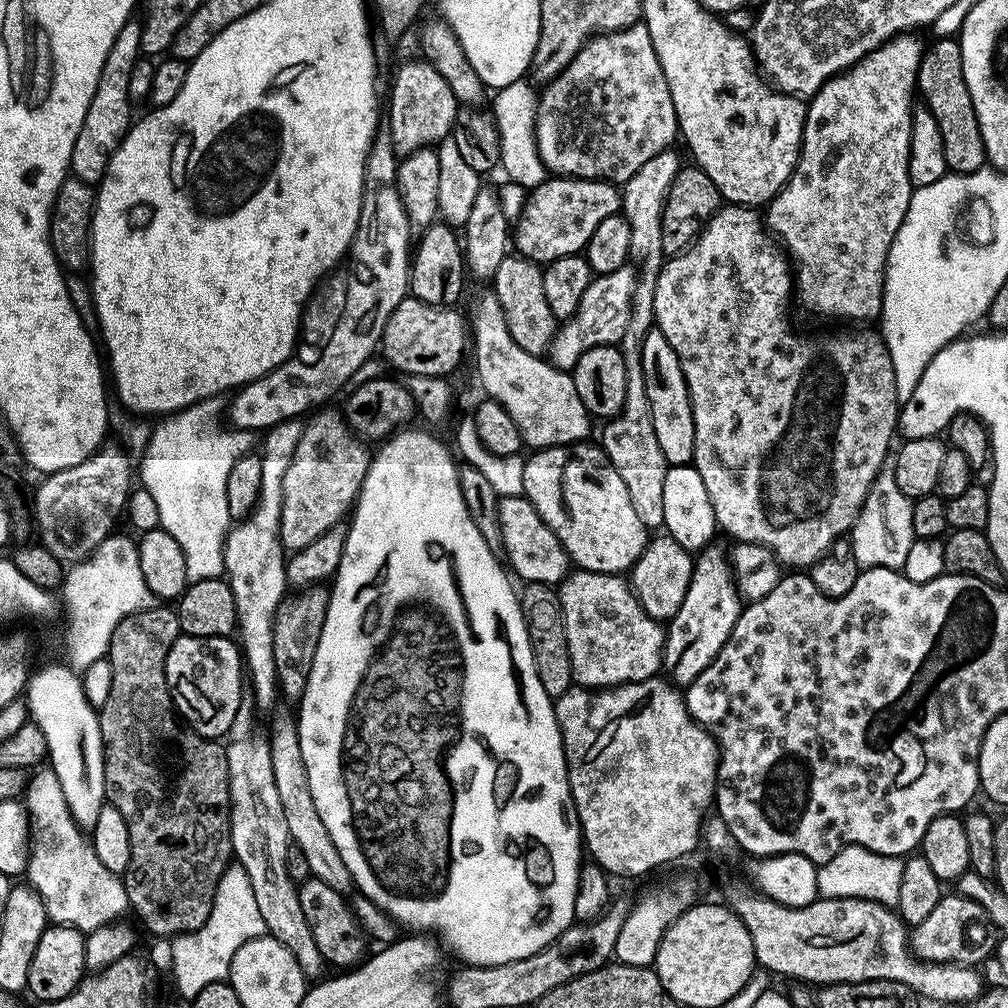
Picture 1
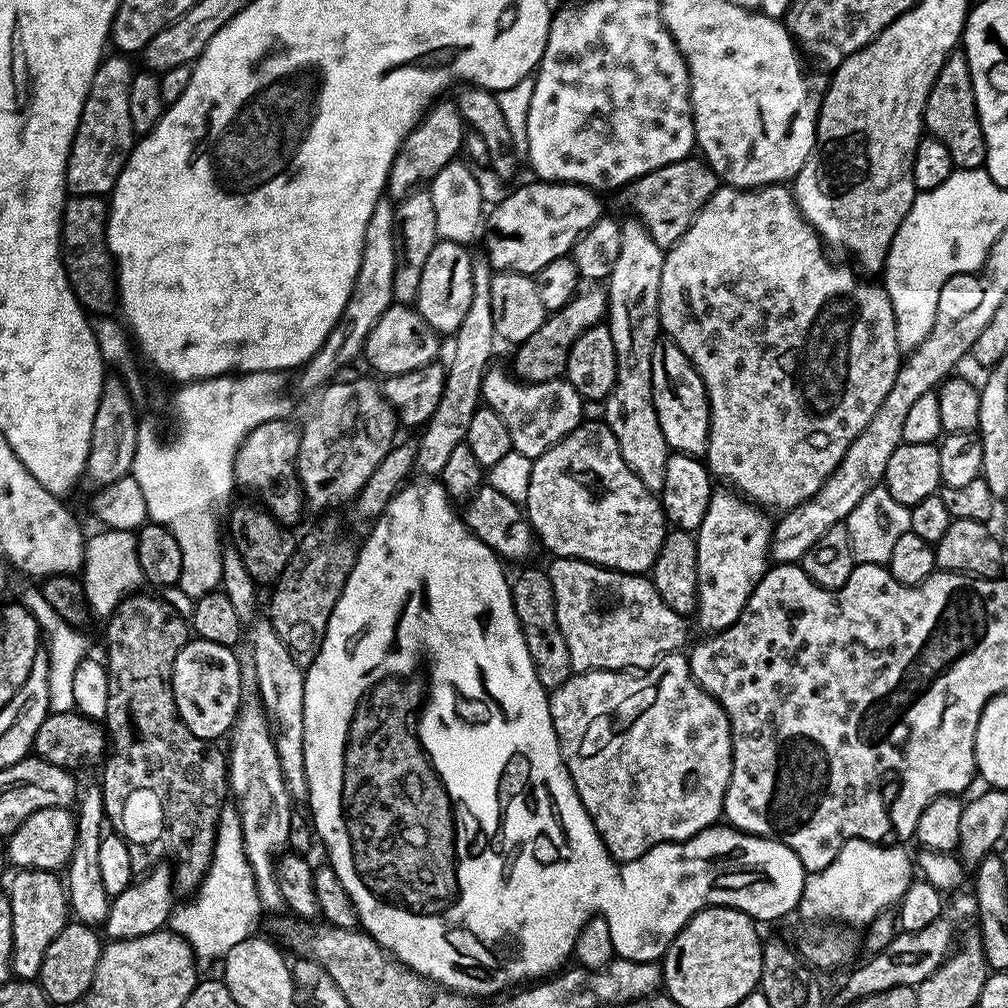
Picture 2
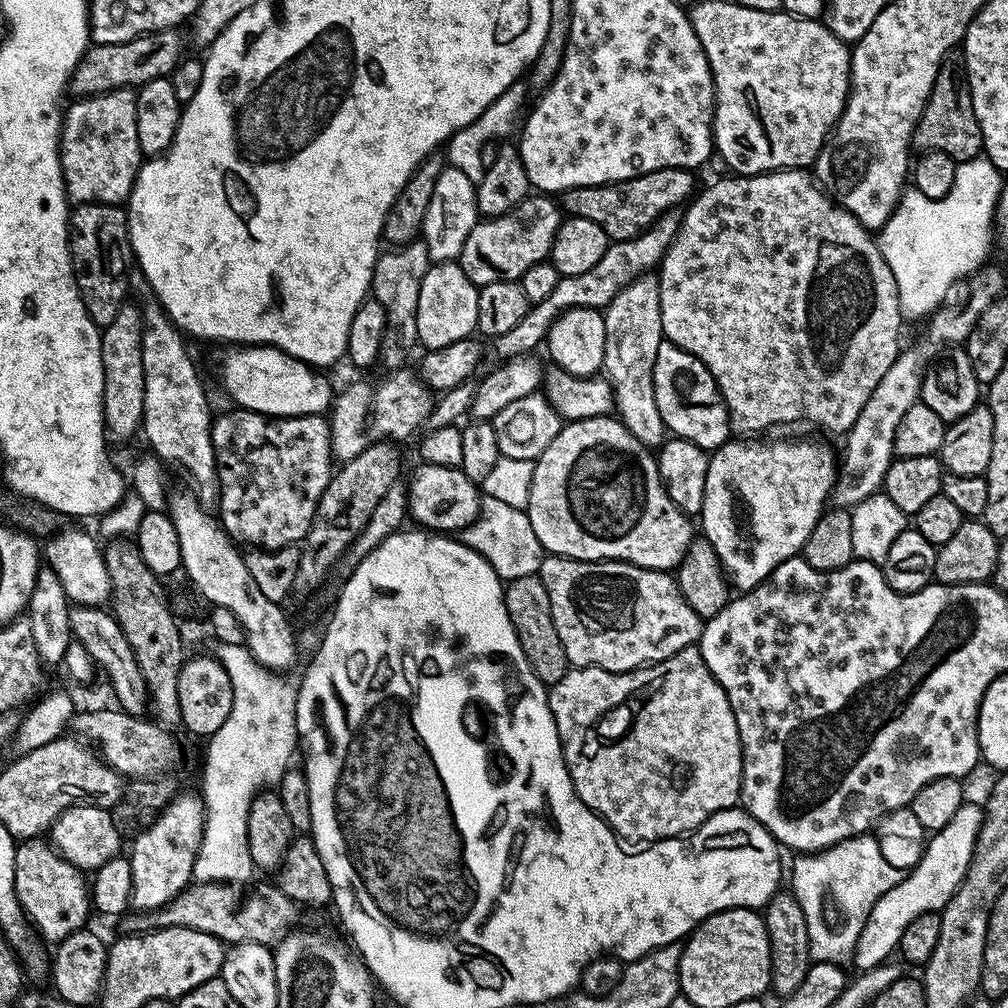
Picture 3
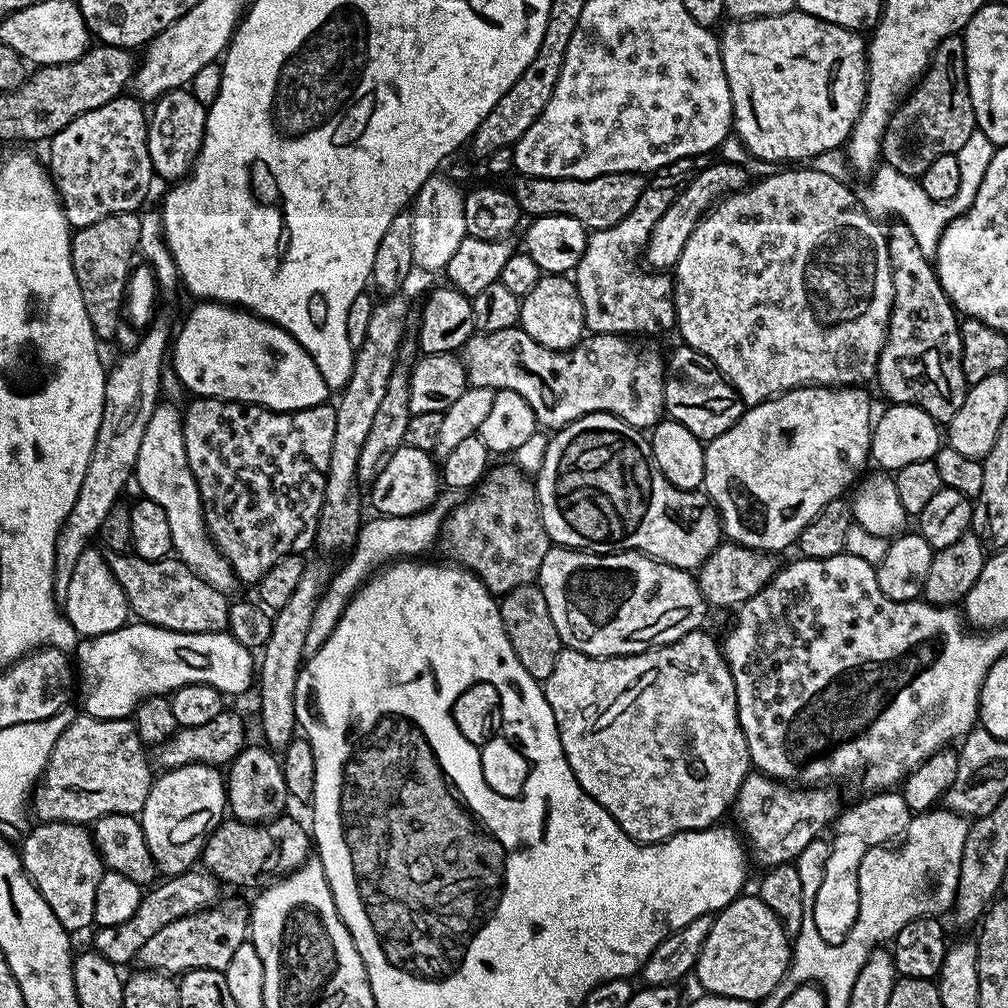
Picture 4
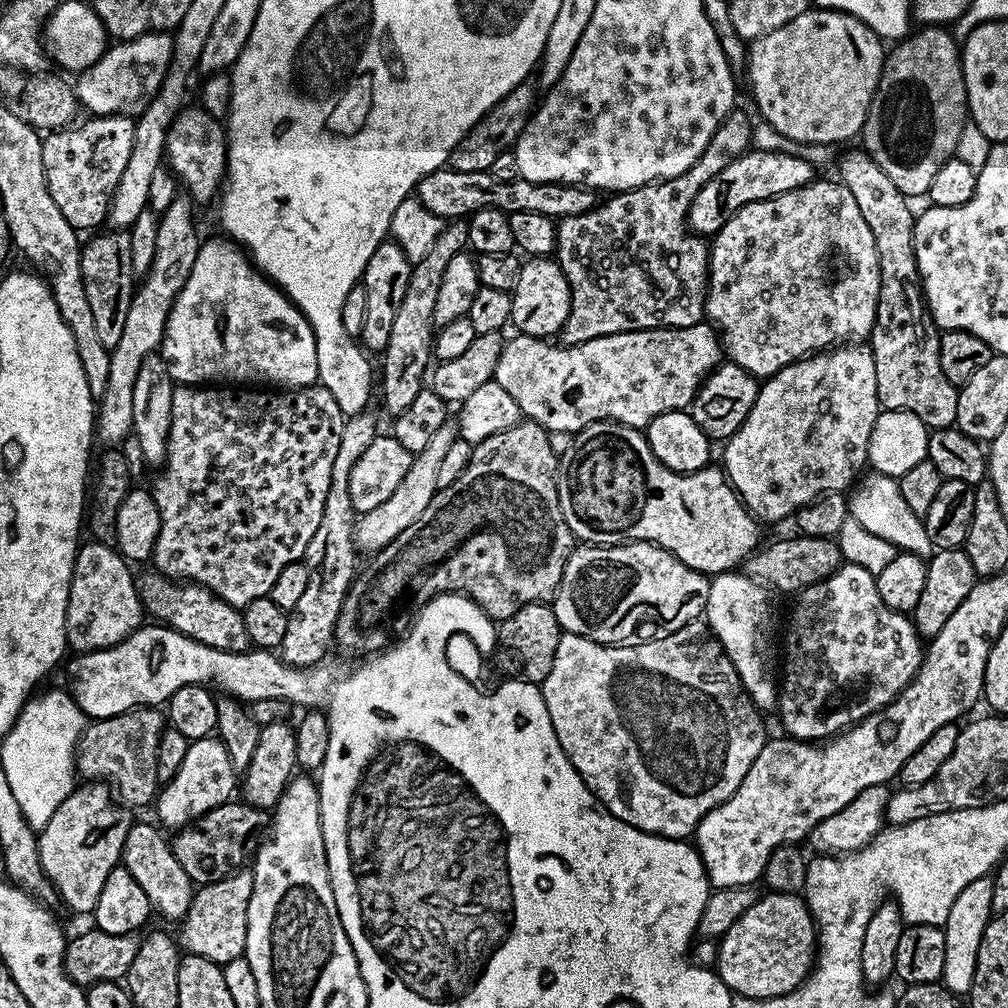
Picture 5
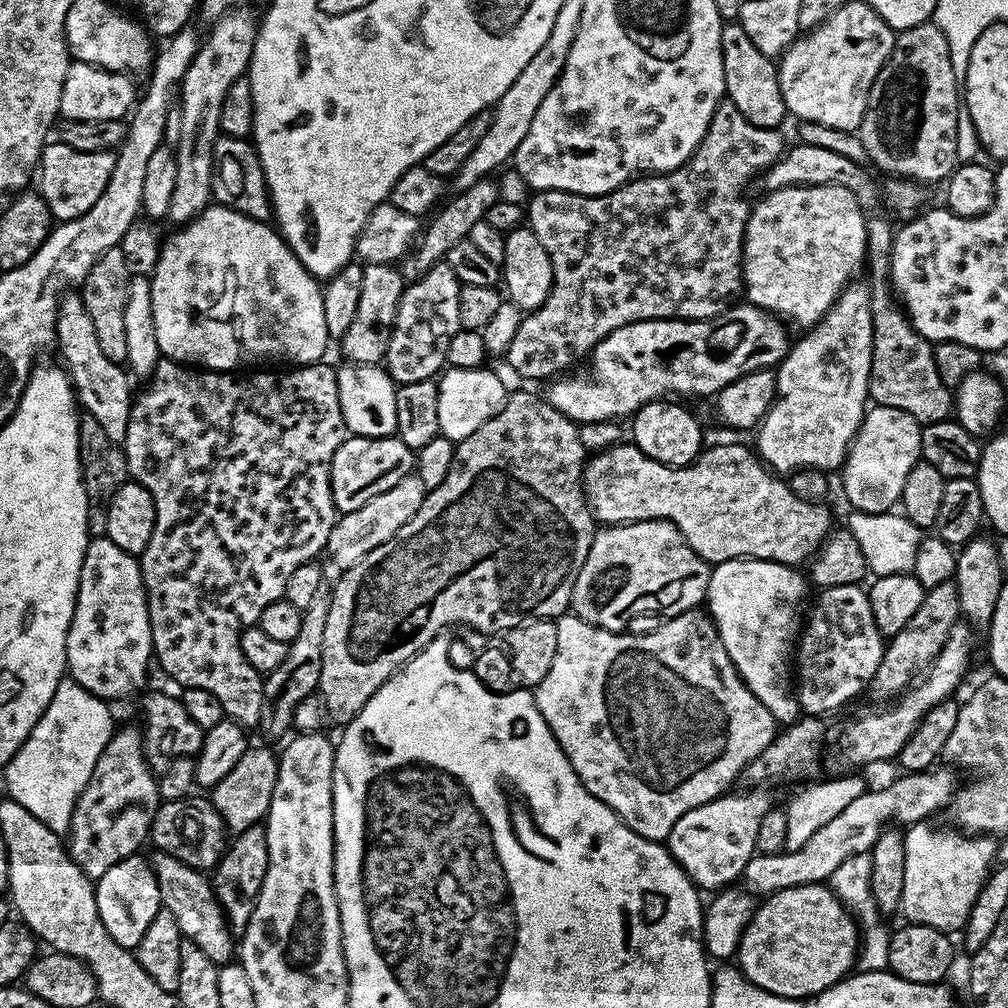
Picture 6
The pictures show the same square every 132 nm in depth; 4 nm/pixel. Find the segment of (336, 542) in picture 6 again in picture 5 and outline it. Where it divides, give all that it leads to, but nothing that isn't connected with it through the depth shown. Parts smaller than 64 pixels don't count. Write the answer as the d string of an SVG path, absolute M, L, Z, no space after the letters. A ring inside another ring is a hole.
M448 419L442 427L429 439L429 445L413 455L410 470L406 472L406 477L398 484L386 502L376 506L373 510L363 512L359 515L356 524L356 543L359 549L377 552L385 548L390 542L402 534L407 527L412 526L418 520L419 515L430 504L430 499L439 491L437 486L439 467L443 463L443 456L450 450L452 442L459 437L459 425L453 420Z

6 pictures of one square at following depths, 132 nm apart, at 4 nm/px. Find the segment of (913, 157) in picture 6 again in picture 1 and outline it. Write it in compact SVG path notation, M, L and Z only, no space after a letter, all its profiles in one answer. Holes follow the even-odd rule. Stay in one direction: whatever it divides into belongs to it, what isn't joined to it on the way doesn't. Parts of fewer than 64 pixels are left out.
M933 39L932 49L918 64L918 88L924 91L923 103L928 112L938 122L942 134L942 150L946 150L948 171L952 174L977 172L985 167L986 153L982 130L978 126L978 114L966 86L966 74L962 74L962 50L959 39Z

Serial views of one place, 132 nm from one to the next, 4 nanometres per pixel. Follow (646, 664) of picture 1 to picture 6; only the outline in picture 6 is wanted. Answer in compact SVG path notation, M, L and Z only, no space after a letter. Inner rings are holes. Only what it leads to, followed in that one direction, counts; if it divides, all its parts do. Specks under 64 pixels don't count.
M635 520L632 524L614 524L604 526L599 529L594 538L594 542L590 546L590 554L586 554L586 562L582 562L582 570L578 570L578 578L574 578L574 590L572 591L572 603L570 605L571 615L582 618L582 622L590 622L599 628L605 628L611 632L625 631L627 622L631 616L644 616L647 612L661 612L661 617L671 618L699 609L705 603L708 594L708 574L710 565L708 561L703 560L701 556L684 541L681 534L672 523L668 520Z

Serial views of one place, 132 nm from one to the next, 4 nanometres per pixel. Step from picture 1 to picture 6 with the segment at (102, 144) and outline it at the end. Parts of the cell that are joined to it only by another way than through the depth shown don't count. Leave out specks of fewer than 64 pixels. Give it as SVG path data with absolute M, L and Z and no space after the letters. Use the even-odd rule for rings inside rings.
M49 142L44 145L44 153L40 155L38 165L40 197L48 203L48 208L57 221L63 222L78 218L86 214L86 210L90 210L94 202L98 202L102 190L106 190L106 182L110 182L110 174L115 165L115 151L87 152L86 150L74 150L59 142Z

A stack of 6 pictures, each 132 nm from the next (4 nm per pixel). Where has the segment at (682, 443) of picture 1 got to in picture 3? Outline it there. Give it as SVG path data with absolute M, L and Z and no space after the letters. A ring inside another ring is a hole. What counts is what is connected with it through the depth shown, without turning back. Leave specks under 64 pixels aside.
M665 342L658 346L658 358L654 362L654 398L658 402L658 414L664 427L673 437L694 442L694 446L705 450L715 450L730 440L728 407L724 405L724 397L716 387L710 370L706 370L706 366L694 358L694 354L682 350L676 344Z

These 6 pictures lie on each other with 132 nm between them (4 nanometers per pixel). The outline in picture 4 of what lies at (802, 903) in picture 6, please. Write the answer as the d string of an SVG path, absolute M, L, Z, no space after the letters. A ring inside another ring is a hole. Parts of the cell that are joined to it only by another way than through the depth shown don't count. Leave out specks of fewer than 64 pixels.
M748 895L737 896L715 913L710 934L706 934L706 942L702 942L702 950L696 959L694 977L705 993L759 1002L782 981L792 956L792 944L774 910L770 910L759 895Z

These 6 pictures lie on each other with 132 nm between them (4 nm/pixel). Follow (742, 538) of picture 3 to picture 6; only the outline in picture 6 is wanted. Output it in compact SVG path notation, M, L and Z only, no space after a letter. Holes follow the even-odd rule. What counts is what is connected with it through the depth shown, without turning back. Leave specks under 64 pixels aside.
M849 282L849 284L841 290L840 296L832 303L830 310L820 319L820 323L813 324L811 328L803 333L804 337L802 337L797 344L795 341L795 343L789 347L788 352L784 355L784 359L780 361L777 367L775 402L771 404L770 410L758 426L756 432L756 434L758 434L758 440L755 447L760 459L778 474L790 474L805 468L817 468L823 472L831 472L830 470L834 469L837 471L843 465L848 454L848 448L852 444L852 440L856 436L861 422L864 420L864 414L868 408L870 362L872 361L872 315L870 314L872 289L867 283L856 283L857 282Z

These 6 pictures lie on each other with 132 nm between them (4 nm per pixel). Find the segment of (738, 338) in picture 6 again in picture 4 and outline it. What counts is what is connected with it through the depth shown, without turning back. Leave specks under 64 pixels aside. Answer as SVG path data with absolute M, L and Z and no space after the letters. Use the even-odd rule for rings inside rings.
M517 326L515 328L507 328L506 330L494 330L493 332L476 332L462 349L462 361L464 363L465 374L468 376L468 384L474 388L490 388L493 390L514 390L514 394L522 394L522 398L526 398L526 402L530 402L530 410L534 410L537 425L544 424L551 430L559 430L567 426L570 422L574 422L578 418L582 418L586 414L594 414L595 412L605 412L606 414L614 414L618 419L624 420L630 426L641 430L651 430L660 423L665 415L664 410L664 370L665 361L660 360L660 356L656 352L635 352L630 345L627 344L625 337L620 334L592 334L587 338L567 348L565 352L555 352L546 346L542 346L538 342L534 342L534 338L530 338L530 334L526 334L524 329Z

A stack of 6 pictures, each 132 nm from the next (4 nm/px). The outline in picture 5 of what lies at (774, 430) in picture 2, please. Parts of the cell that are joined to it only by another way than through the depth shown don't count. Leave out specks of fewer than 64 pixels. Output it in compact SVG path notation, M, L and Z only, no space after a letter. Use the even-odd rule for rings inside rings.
M817 178L811 184L802 186L798 190L790 190L781 196L775 196L772 200L750 202L739 208L716 231L716 235L711 237L708 254L708 295L704 297L704 310L707 319L715 325L722 337L727 359L749 372L751 376L757 378L773 376L798 359L831 349L833 346L843 345L848 341L859 341L872 331L880 285L878 252L874 246L874 236L870 234L870 226L866 226L866 218L862 218L862 210L858 210L858 202L854 202L854 194L850 194L850 190L846 190L844 184L835 179L832 180Z

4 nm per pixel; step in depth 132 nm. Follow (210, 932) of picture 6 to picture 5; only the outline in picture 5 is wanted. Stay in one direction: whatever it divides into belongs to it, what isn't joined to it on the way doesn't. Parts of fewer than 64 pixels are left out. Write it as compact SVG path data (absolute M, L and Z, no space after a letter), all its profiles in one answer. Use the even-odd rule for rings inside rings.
M133 823L132 829L126 834L122 866L134 874L134 882L142 886L146 898L157 913L161 912L168 920L180 922L192 904L194 885L186 870L178 866L178 858L174 858L169 841L160 837L161 829L155 823L152 824Z

